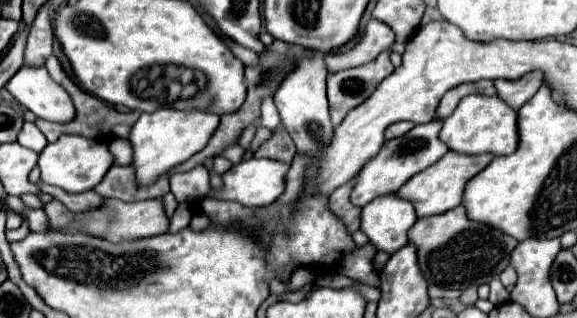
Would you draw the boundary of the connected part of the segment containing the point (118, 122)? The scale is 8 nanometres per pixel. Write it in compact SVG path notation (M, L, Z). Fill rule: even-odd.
M52 55L52 61L50 61L50 69L48 69L48 73L50 73L50 77L56 81L56 83L60 83L66 91L68 91L68 95L72 97L72 101L74 101L74 107L76 107L76 111L78 111L78 115L76 115L76 119L74 121L70 121L70 123L48 123L48 121L44 121L44 119L38 119L36 121L36 125L38 125L38 129L46 135L46 139L50 141L50 143L54 143L60 135L64 135L64 133L72 133L72 135L82 135L82 137L88 137L88 139L102 139L102 141L110 141L110 139L116 139L116 137L128 137L128 131L132 129L132 125L136 123L136 119L140 117L140 111L130 111L130 113L118 113L118 111L114 111L114 107L110 107L108 103L104 103L104 101L100 101L98 97L92 97L90 93L86 93L86 91L82 91L66 73L64 73L64 69L62 69L62 65L60 65L60 61Z

